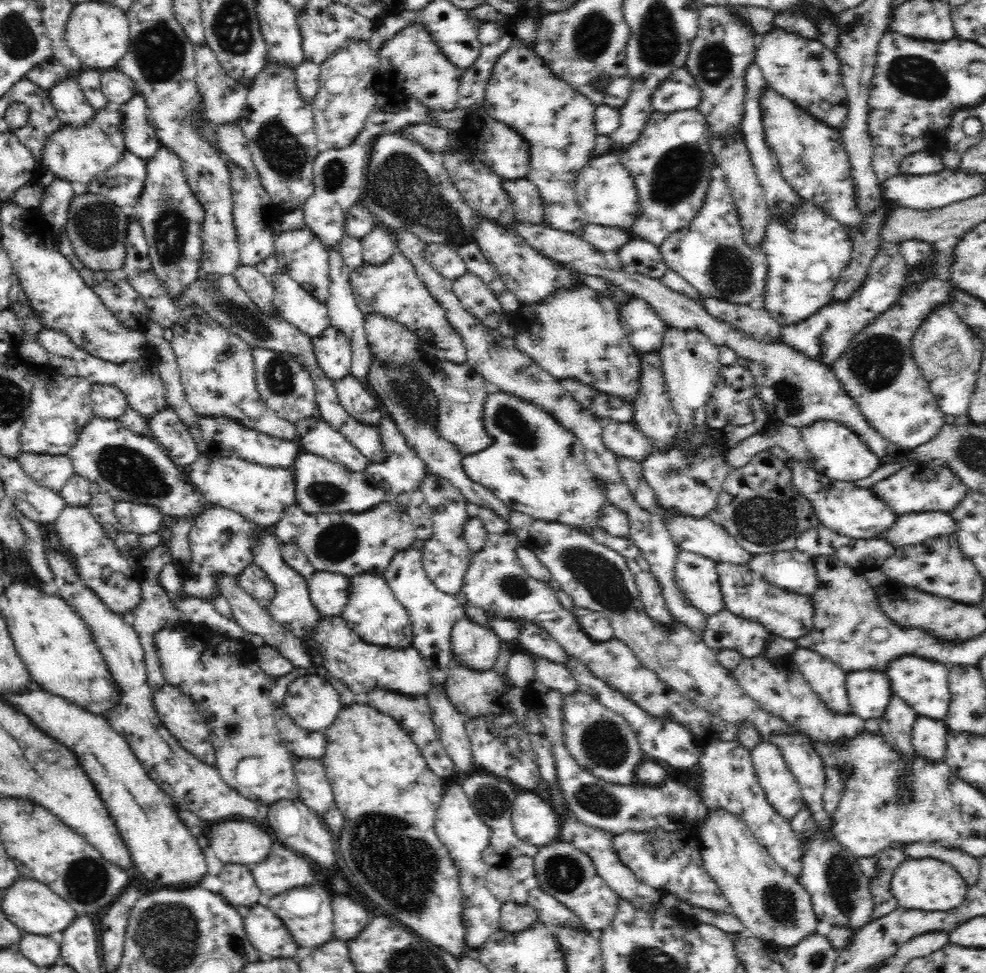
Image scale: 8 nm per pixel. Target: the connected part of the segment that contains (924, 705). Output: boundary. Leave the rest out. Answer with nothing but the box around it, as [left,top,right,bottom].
[886,655,951,720]

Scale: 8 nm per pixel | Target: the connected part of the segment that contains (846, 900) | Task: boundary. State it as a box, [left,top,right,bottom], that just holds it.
[798,828,874,930]

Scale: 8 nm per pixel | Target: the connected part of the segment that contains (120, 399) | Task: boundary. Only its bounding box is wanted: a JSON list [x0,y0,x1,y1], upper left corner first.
[91,384,129,419]

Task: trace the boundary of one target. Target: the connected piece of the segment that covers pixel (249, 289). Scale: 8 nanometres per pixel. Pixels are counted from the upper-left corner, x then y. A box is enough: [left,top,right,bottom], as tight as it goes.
[233,265,277,315]

